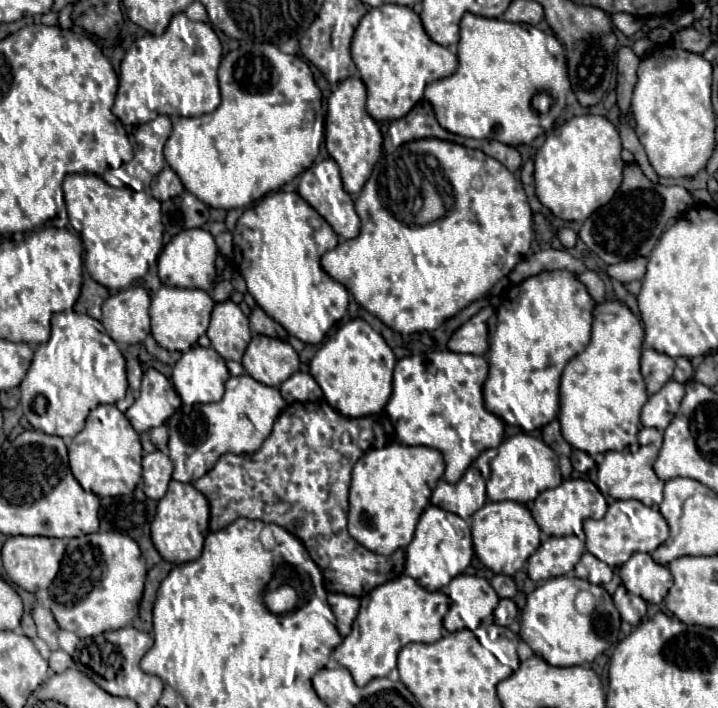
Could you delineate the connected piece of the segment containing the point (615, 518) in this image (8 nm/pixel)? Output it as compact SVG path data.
M615 500L607 508L607 514L601 520L585 520L585 546L587 552L597 556L609 566L621 566L635 552L653 552L669 538L669 526L659 510L641 504L639 500Z

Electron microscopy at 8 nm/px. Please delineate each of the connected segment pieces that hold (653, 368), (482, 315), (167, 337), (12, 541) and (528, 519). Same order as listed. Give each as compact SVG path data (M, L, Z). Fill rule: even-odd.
M651 348L643 350L641 356L641 372L647 384L647 394L655 394L667 380L671 380L675 368L675 360L667 358L665 354L659 354Z
M487 306L479 310L469 322L465 322L449 340L449 350L453 352L469 352L469 354L485 354L489 348L487 342L487 320L493 314L493 308Z
M161 286L153 298L151 298L151 334L155 342L165 348L165 350L179 350L185 352L191 346L197 344L199 336L207 332L211 310L213 310L213 300L205 290L195 290L195 288L171 288L171 286Z
M9 536L1 548L1 560L3 560L3 568L11 582L15 582L19 588L23 588L27 592L37 592L41 588L47 588L53 582L55 574L59 572L59 562L63 558L63 550L65 550L65 542L59 538L45 536L11 538Z
M487 502L471 516L471 534L473 534L473 548L477 558L495 574L513 576L525 560L539 548L541 544L541 530L533 520L531 512L519 502Z

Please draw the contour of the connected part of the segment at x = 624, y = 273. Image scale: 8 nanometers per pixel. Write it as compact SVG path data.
M637 256L633 260L627 260L627 262L619 262L615 266L609 266L607 274L611 278L617 278L621 282L633 282L633 280L641 280L645 276L645 270L647 270L647 256Z

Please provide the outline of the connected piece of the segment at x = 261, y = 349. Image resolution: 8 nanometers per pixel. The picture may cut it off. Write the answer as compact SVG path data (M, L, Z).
M253 336L253 340L249 342L249 346L245 350L241 364L251 378L255 378L257 382L261 382L265 386L277 388L281 382L285 382L291 374L295 374L299 370L299 356L291 348L289 342L279 342L277 338L267 338L267 336Z

